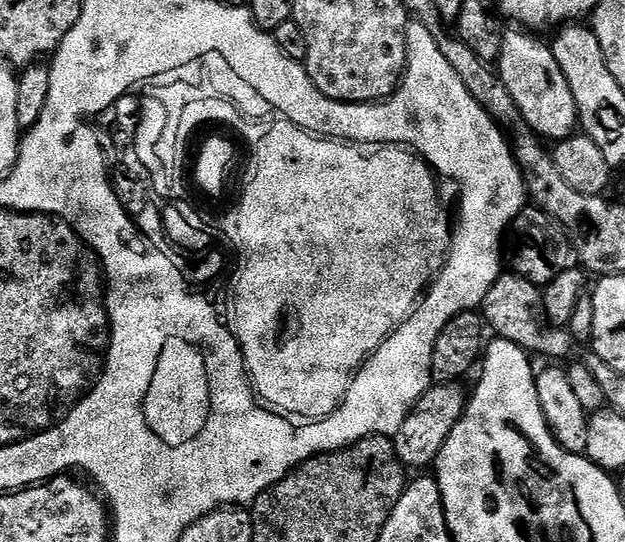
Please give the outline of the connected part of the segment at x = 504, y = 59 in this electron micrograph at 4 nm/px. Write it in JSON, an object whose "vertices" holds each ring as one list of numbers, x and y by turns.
{"vertices":[[514,27,503,32,500,55,496,62,499,77,508,87,508,95,516,99,520,115,531,131,550,143,557,143,575,136,579,128,576,99,572,99,572,87,556,63,556,55,549,44,537,41,535,34]]}

